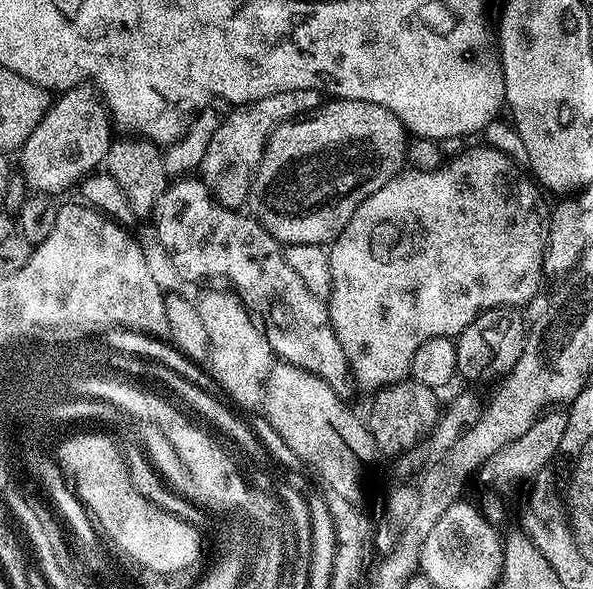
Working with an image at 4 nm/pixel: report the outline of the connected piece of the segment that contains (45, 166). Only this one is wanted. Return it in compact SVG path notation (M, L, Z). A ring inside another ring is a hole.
M79 85L71 87L69 91L61 92L51 102L48 113L40 121L40 125L36 125L32 137L28 137L28 141L20 149L20 156L22 155L20 174L25 186L31 192L58 197L61 196L61 191L68 190L73 183L74 186L81 184L82 180L87 178L91 172L103 166L112 142L110 131L112 132L110 112L107 111L97 90L86 85Z

